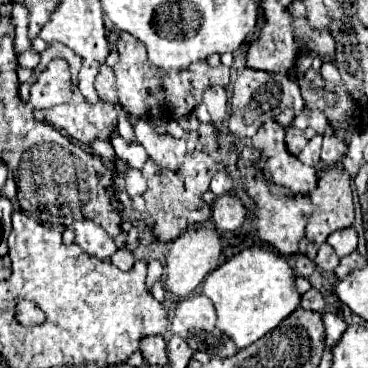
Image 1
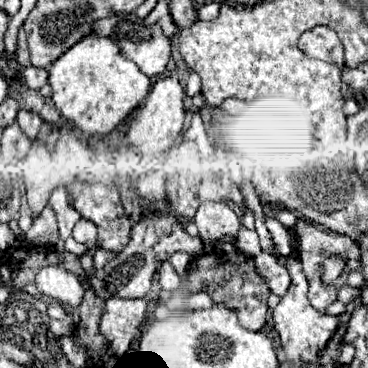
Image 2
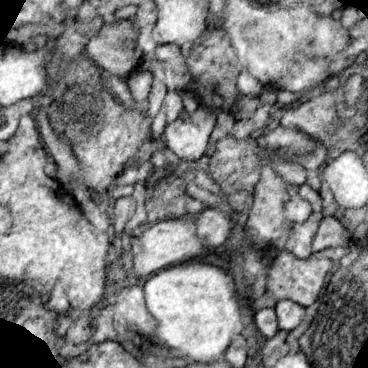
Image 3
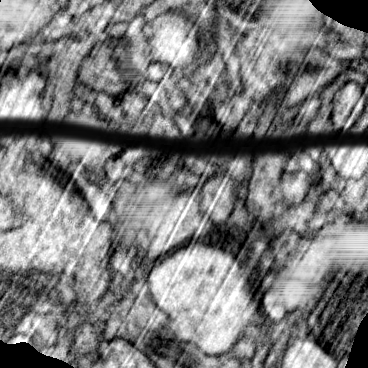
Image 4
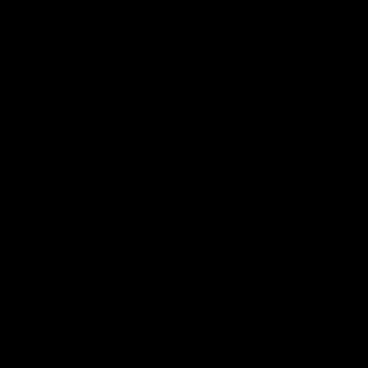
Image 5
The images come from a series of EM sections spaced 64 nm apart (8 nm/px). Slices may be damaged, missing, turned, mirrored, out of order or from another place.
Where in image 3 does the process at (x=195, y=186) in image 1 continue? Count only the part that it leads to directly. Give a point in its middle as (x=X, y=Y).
(x=167, y=201)

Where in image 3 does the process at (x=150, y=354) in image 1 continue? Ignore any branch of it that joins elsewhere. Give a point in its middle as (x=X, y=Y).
(x=80, y=332)

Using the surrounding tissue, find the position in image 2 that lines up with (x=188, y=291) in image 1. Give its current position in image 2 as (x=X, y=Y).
(x=164, y=78)

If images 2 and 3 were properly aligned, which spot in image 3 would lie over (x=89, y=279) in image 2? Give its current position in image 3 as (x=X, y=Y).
(x=323, y=167)

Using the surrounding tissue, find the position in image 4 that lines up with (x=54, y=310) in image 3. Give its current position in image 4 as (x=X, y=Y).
(x=62, y=306)

